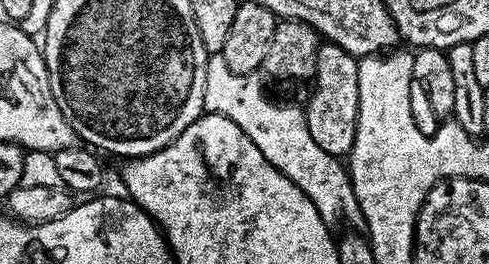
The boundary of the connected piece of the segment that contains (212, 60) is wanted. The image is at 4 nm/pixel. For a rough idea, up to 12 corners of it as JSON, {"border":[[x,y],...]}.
{"border":[[206,59],[203,111],[240,132],[334,228],[362,222],[347,167],[257,73]]}

